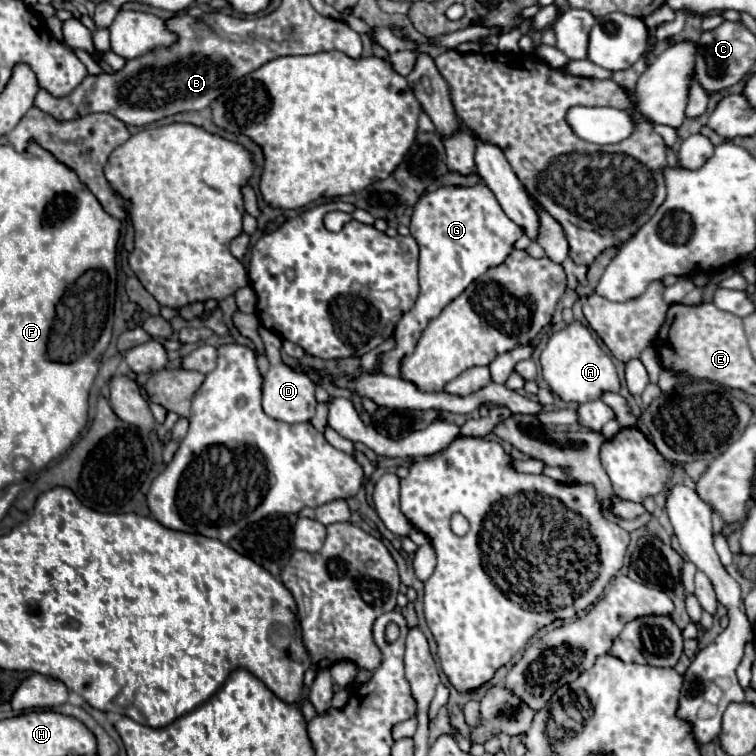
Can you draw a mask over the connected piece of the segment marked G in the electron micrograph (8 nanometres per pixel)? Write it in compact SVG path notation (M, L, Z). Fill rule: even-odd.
M478 183L472 187L440 187L432 193L422 195L414 205L410 235L420 247L420 295L416 299L416 305L396 323L396 347L378 357L382 367L374 369L374 373L400 375L402 359L414 351L428 321L438 317L440 311L486 269L500 265L512 251L514 241L524 233L520 233L520 229L512 225L500 205L496 205L496 197L492 197L492 191L484 183Z

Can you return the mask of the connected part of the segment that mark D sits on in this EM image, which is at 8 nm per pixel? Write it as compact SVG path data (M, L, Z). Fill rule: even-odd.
M259 326L258 333L264 343L265 355L270 361L270 369L264 375L264 399L262 399L262 407L264 413L272 419L284 421L284 423L300 423L300 421L310 421L314 417L314 407L316 407L316 399L314 399L314 383L310 381L308 375L290 369L282 357L280 357L280 347L282 347L282 339L272 331L268 331Z

